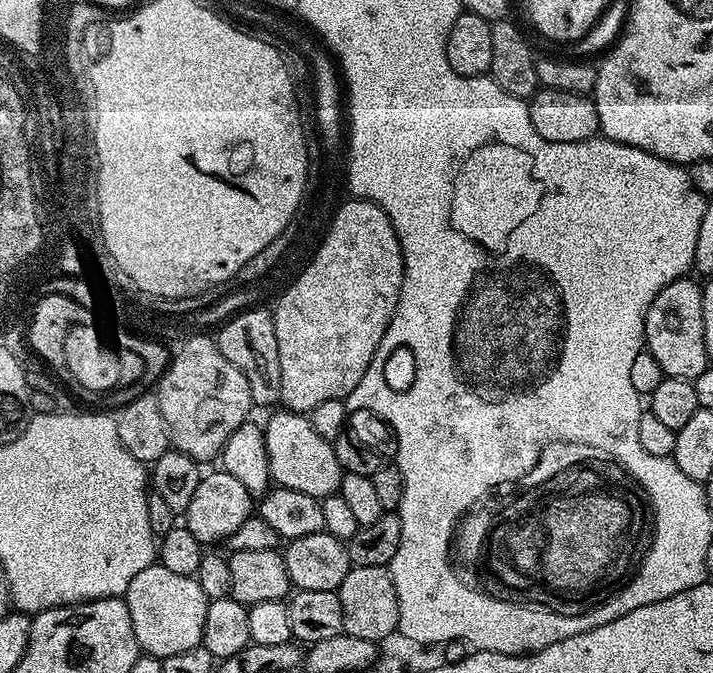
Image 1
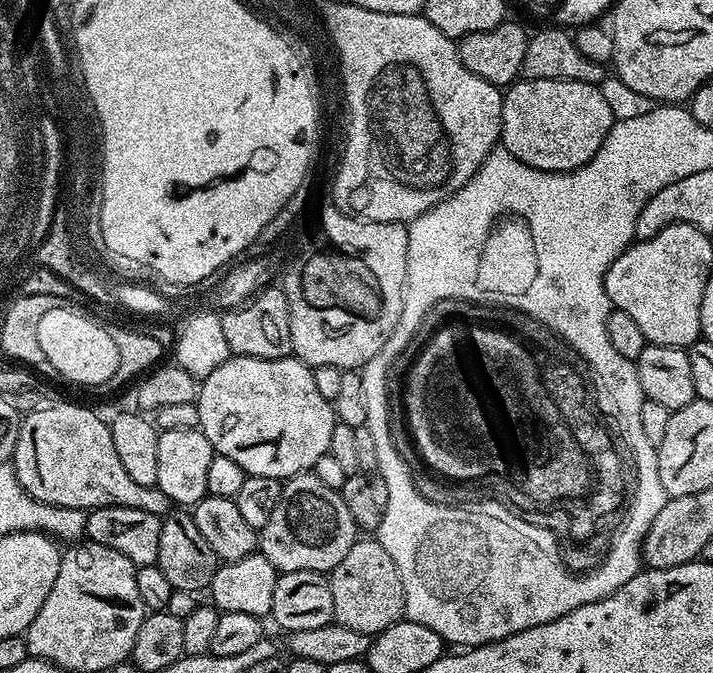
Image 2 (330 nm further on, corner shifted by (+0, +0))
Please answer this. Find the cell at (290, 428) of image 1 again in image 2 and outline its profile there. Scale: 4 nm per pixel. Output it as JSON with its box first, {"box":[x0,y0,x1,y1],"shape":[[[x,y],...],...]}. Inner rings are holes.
{"box":[194,355,337,482],"shape":[[[233,355],[206,377],[198,388],[194,401],[198,410],[199,429],[212,444],[213,453],[238,462],[245,474],[265,476],[281,482],[299,472],[315,469],[318,458],[329,455],[330,434],[337,424],[336,410],[330,401],[318,394],[314,386],[313,369],[295,355],[277,360]]]}

